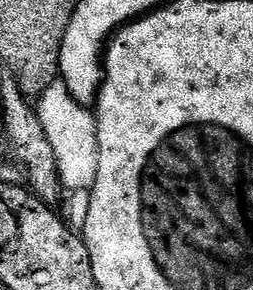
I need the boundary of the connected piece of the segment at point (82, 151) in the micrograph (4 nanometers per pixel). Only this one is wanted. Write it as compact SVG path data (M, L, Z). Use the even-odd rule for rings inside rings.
M61 79L54 81L42 92L36 112L48 135L48 143L52 143L52 151L56 151L58 175L63 186L67 190L93 189L98 174L98 122L95 114L87 106L75 101L66 82Z

